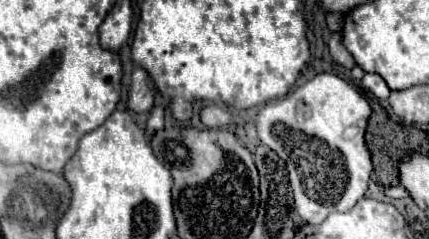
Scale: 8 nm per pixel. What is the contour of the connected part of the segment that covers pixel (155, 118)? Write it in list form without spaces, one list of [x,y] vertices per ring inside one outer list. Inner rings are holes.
[[[155,106],[150,113],[150,119],[148,119],[148,127],[146,127],[146,133],[154,133],[158,129],[162,129],[165,123],[165,109],[164,106]]]

